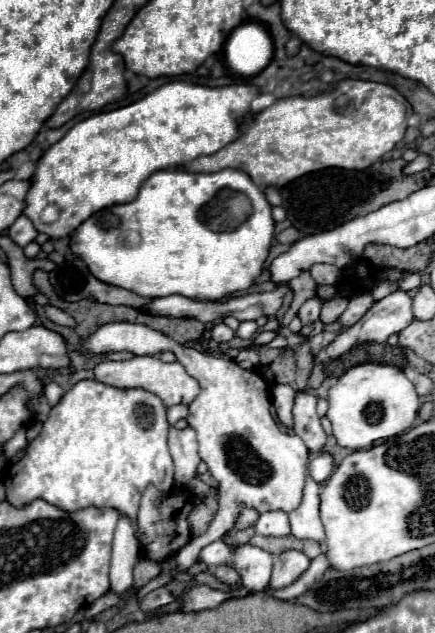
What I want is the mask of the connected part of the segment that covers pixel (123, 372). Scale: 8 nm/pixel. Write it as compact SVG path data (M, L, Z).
M142 355L142 357L132 357L132 359L126 359L126 361L100 361L96 367L94 367L94 375L98 381L106 383L106 385L112 385L112 387L122 387L122 389L130 389L130 387L140 387L140 389L146 389L154 395L158 395L166 407L172 407L172 405L178 405L178 403L184 403L184 405L190 405L196 395L200 393L200 385L198 381L188 375L188 371L184 369L182 363L174 361L174 363L164 363L160 361L158 357L152 357L152 355Z

